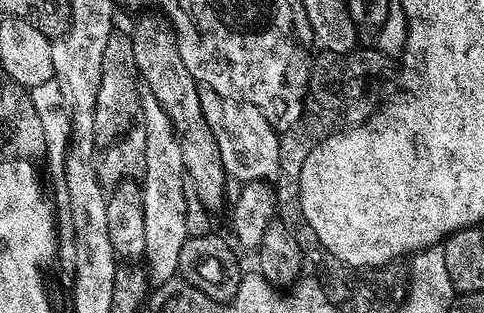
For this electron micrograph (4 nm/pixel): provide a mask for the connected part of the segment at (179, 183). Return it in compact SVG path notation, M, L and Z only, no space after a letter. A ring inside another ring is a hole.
M147 91L141 92L142 111L146 123L146 163L142 174L144 218L146 219L146 276L153 286L161 287L179 274L182 247L188 242L186 231L186 174L182 163L182 147L172 130L166 111Z

